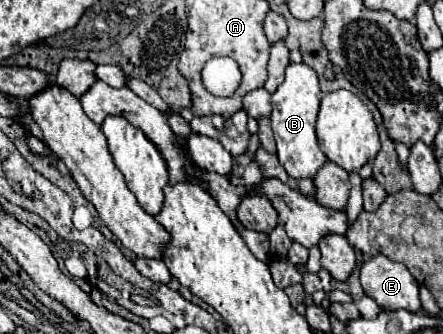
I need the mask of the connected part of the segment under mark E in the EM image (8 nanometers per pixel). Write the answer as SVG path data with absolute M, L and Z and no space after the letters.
M376 253L360 267L360 283L368 297L384 309L420 311L418 281L410 275L406 265L390 261L386 255Z

